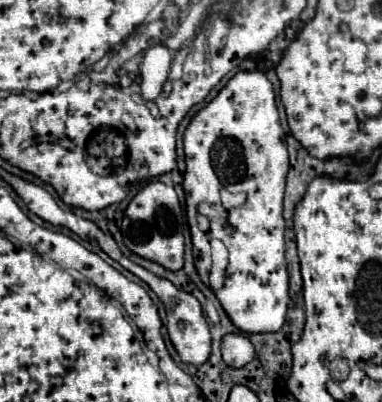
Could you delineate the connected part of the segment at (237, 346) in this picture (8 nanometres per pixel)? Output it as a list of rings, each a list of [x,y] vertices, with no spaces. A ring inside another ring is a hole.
[[[228,333],[222,337],[222,357],[226,365],[238,369],[254,359],[254,347],[246,335]]]

